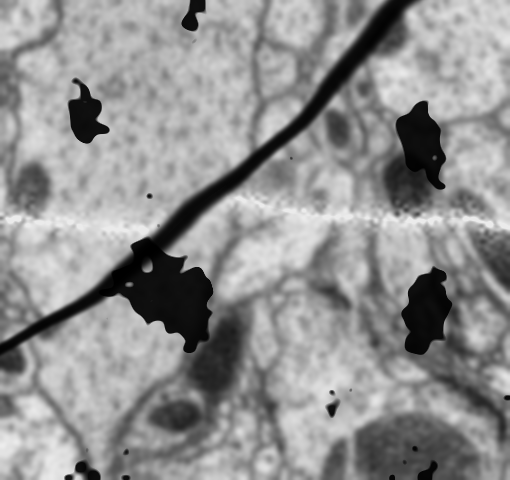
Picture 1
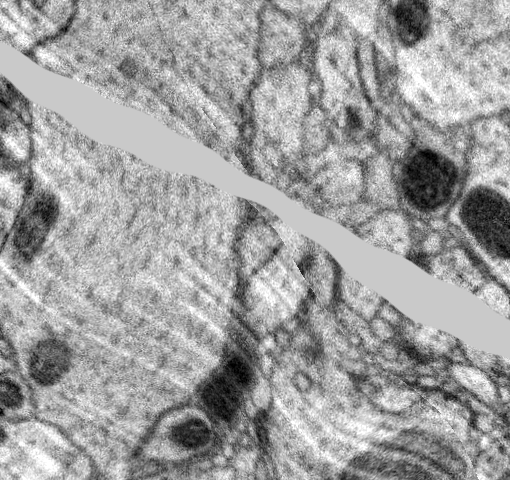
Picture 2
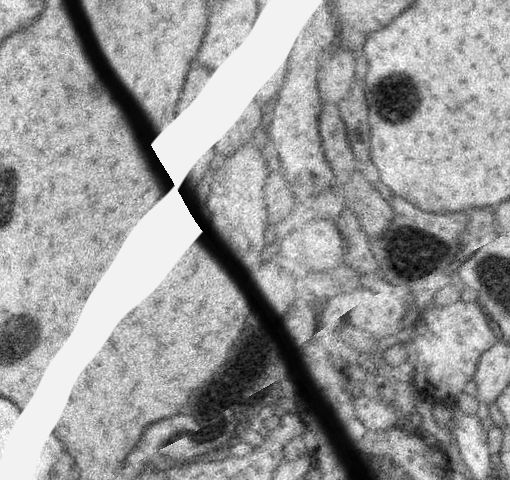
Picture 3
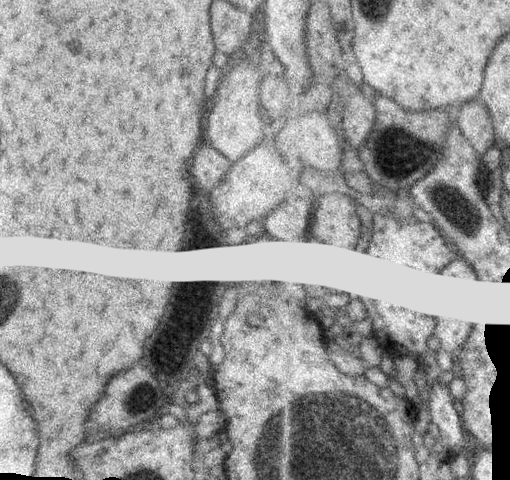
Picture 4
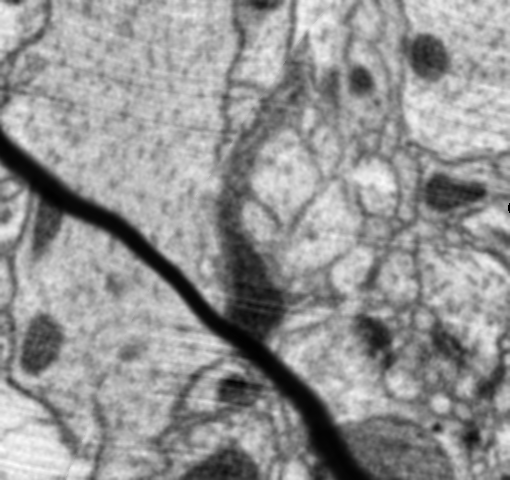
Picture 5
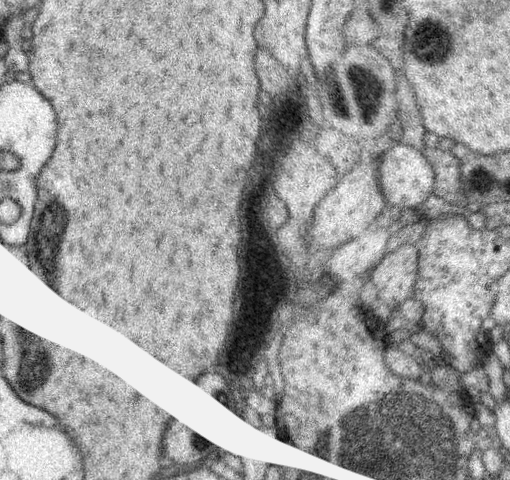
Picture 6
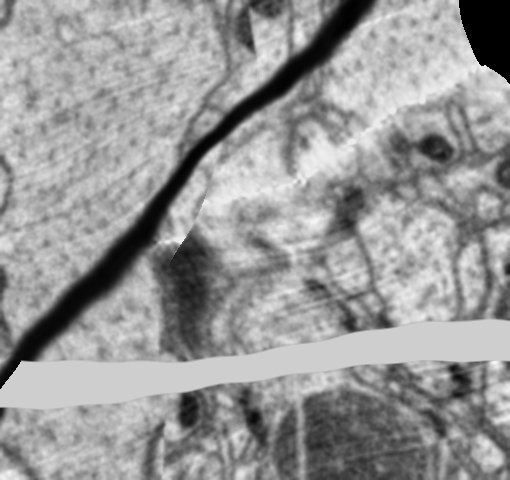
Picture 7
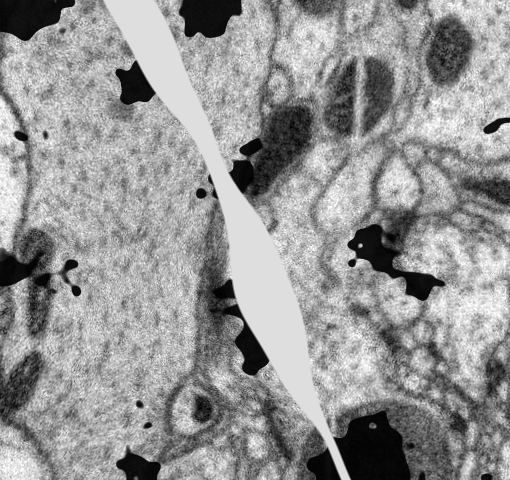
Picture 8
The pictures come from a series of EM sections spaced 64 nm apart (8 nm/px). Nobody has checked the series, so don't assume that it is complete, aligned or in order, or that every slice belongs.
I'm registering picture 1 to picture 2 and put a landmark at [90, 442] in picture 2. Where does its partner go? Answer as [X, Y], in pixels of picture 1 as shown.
[86, 418]

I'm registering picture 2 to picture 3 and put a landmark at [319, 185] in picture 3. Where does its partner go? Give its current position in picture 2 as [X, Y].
[353, 122]

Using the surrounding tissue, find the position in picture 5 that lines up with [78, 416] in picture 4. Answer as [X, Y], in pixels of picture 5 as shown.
[154, 408]

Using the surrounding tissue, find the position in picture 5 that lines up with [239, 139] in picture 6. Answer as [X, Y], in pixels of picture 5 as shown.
[189, 176]

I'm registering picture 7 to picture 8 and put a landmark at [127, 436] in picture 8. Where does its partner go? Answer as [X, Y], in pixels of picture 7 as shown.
[114, 475]

